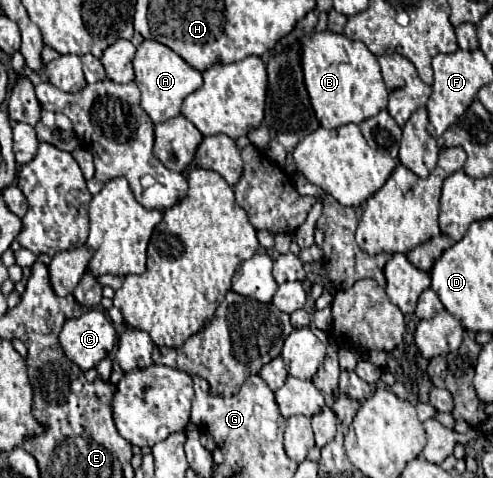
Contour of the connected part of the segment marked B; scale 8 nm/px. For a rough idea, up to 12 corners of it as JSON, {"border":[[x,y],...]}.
{"border":[[333,31],[305,41],[301,65],[321,127],[387,107],[377,57]]}

